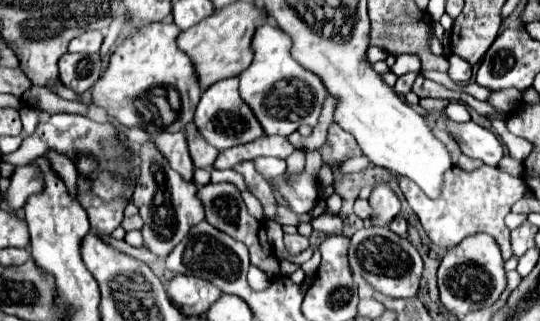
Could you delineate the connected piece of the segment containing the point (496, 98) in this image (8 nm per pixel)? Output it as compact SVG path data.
M506 89L506 91L494 91L488 99L488 103L504 113L510 113L516 109L516 101L522 101L522 93L518 93L516 89Z

